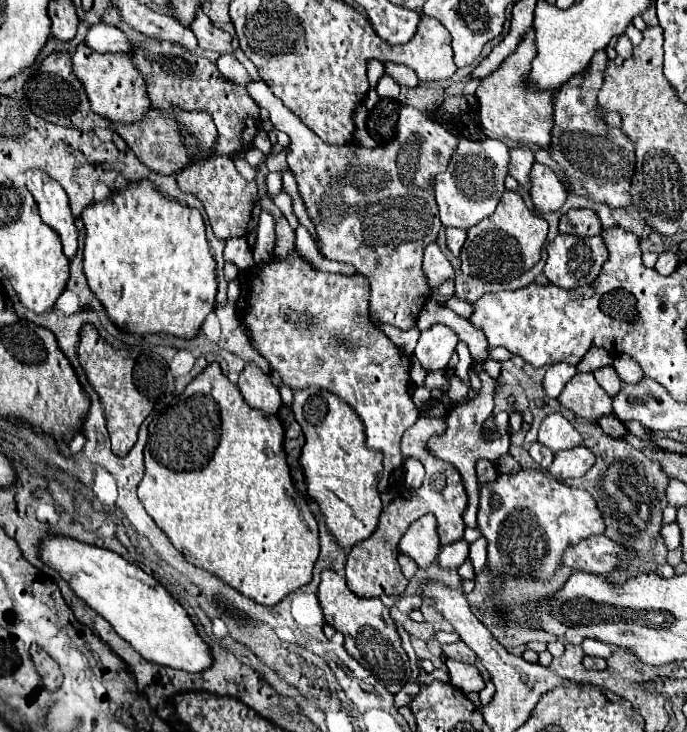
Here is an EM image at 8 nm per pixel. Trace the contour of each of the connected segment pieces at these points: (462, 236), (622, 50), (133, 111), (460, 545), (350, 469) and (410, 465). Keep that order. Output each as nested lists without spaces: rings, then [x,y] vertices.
[[[446,227],[446,245],[452,251],[452,255],[460,255],[460,249],[466,241],[466,231],[456,229],[456,227]]]
[[[620,35],[620,39],[618,39],[618,45],[616,45],[616,51],[618,51],[618,55],[620,55],[622,59],[630,59],[630,55],[632,55],[632,49],[634,49],[632,41],[630,41],[626,35]]]
[[[84,43],[76,47],[76,53],[72,55],[74,75],[84,85],[84,91],[90,99],[90,107],[94,113],[102,115],[104,119],[112,123],[142,123],[144,115],[150,111],[150,99],[146,95],[144,79],[140,71],[132,65],[130,55],[102,55],[90,51]]]
[[[460,539],[456,543],[442,545],[436,563],[440,569],[458,569],[466,561],[466,557],[468,557],[468,543]]]
[[[296,391],[292,411],[306,439],[300,453],[300,465],[306,477],[308,495],[318,503],[326,529],[334,541],[342,549],[350,549],[368,539],[378,527],[382,453],[366,449],[362,421],[358,421],[354,409],[328,391]]]
[[[416,459],[404,461],[406,469],[406,487],[420,487],[424,481],[424,467]]]

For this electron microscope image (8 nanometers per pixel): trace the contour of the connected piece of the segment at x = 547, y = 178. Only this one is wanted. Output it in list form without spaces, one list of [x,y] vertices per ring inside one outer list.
[[[536,163],[534,171],[530,173],[530,179],[532,179],[532,203],[540,213],[558,211],[564,205],[568,191],[550,167]]]

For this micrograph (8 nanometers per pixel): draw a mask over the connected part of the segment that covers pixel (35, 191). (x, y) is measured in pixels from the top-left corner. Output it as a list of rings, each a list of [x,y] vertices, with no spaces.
[[[26,171],[26,187],[34,195],[34,201],[38,203],[40,217],[46,225],[50,225],[62,239],[64,255],[72,261],[76,255],[76,239],[78,231],[70,213],[68,195],[60,187],[58,181],[48,177],[44,171]]]

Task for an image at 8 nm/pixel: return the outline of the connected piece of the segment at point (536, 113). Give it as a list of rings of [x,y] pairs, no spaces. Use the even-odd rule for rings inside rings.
[[[530,29],[518,49],[502,61],[502,65],[490,73],[476,91],[480,101],[480,121],[486,129],[500,137],[508,137],[516,143],[534,143],[540,149],[548,147],[550,143],[550,129],[552,129],[552,93],[548,95],[532,95],[532,91],[522,91],[518,87],[518,79],[530,71],[530,59],[534,59],[534,31]]]

